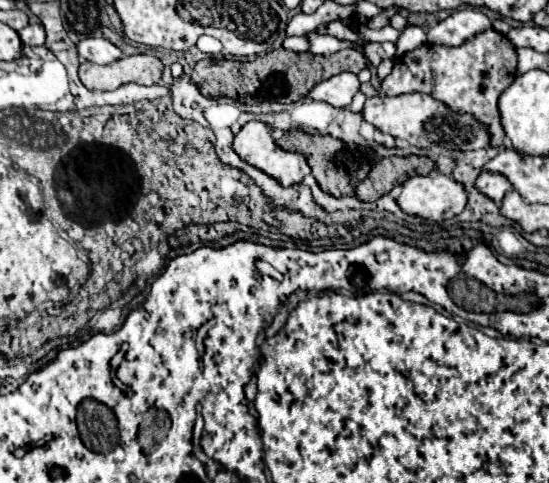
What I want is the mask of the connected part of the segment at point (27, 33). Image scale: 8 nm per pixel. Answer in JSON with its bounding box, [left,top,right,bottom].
[18,23,46,47]

